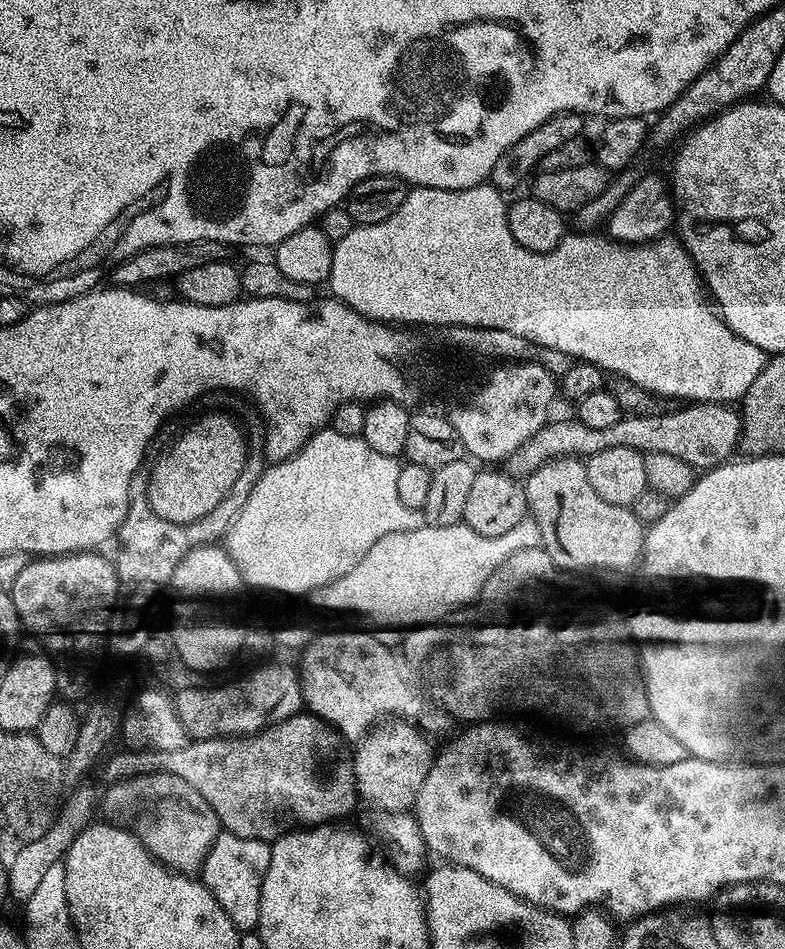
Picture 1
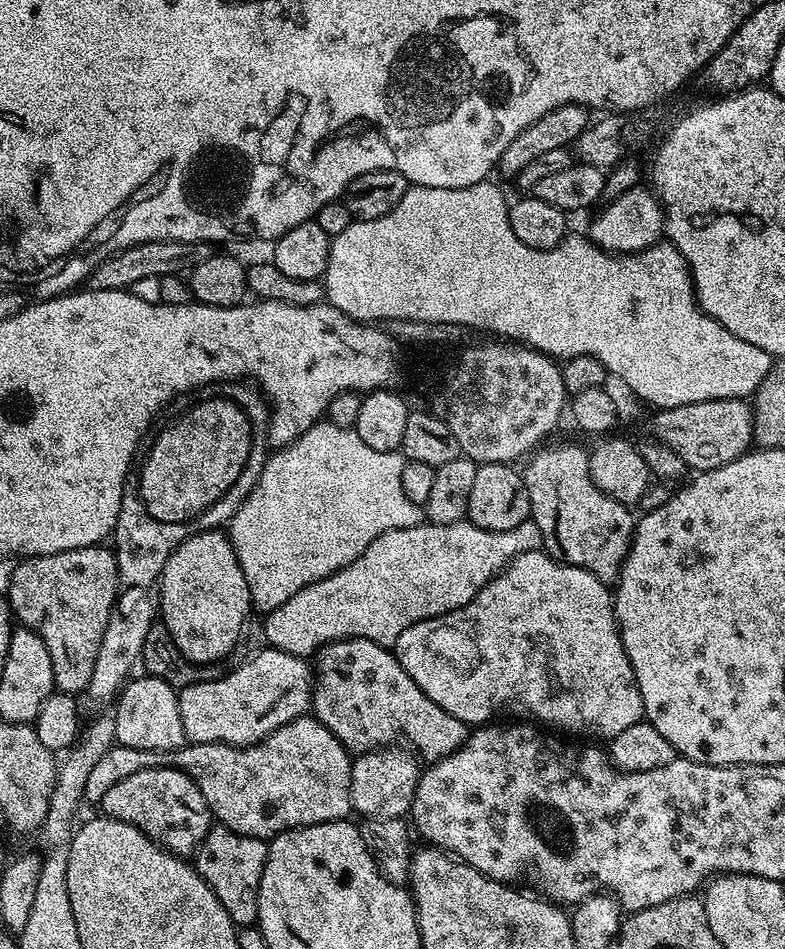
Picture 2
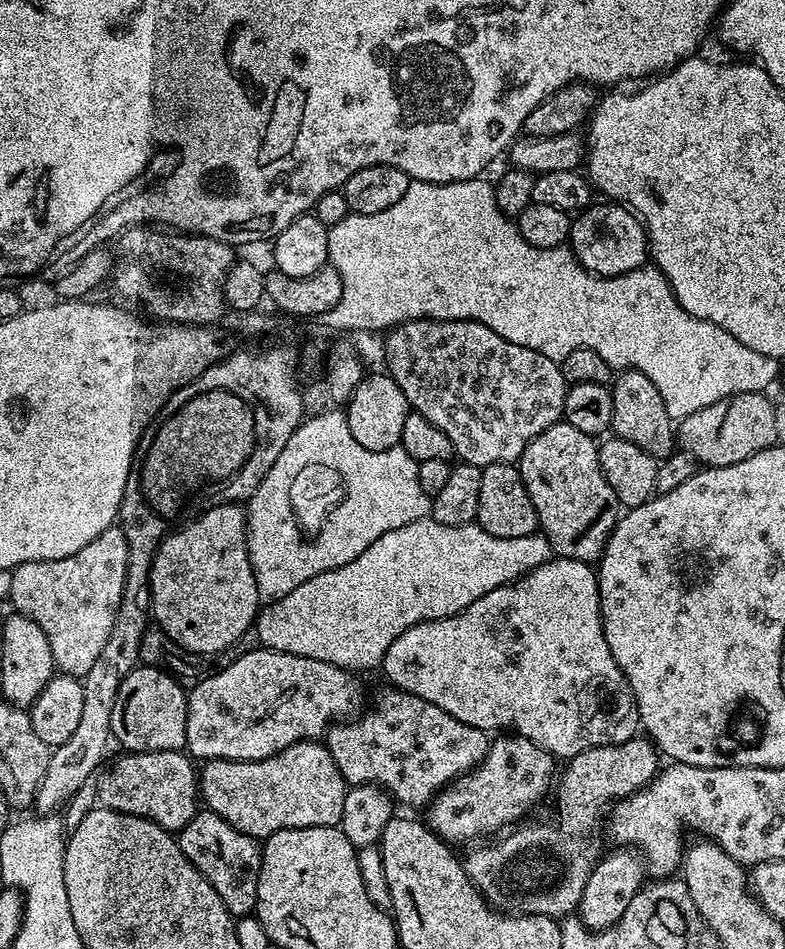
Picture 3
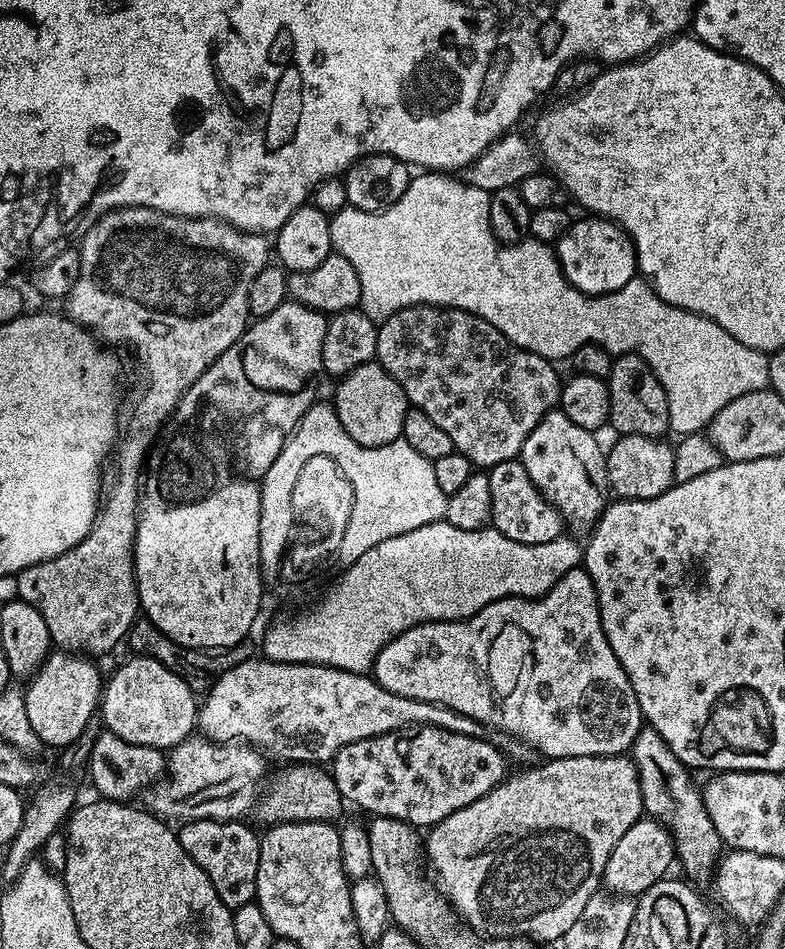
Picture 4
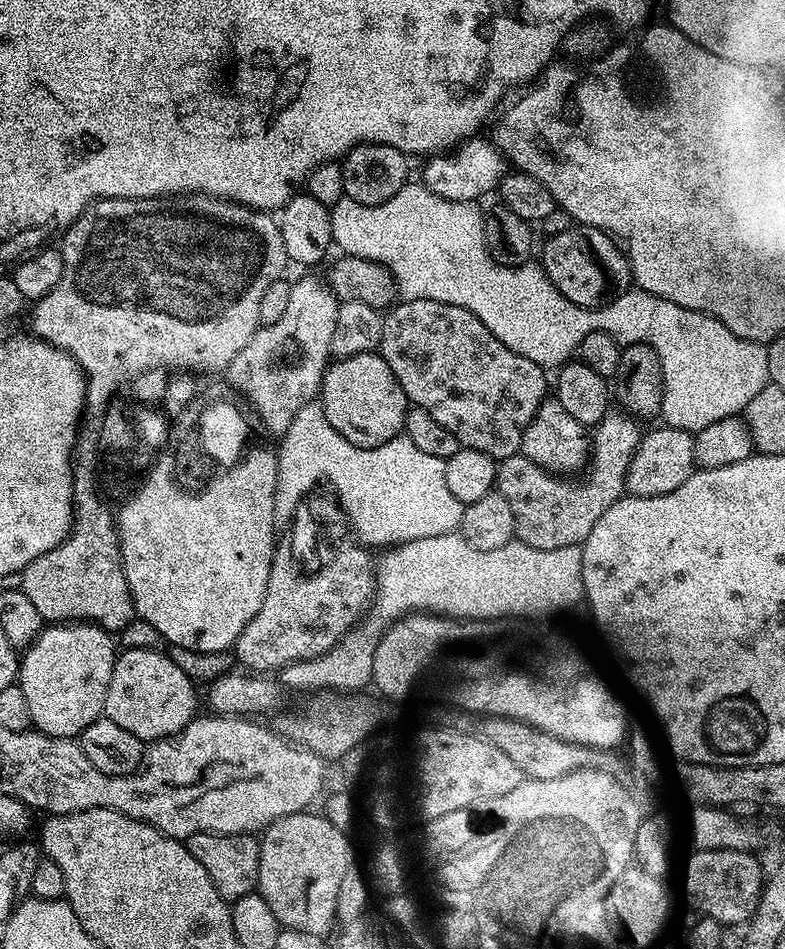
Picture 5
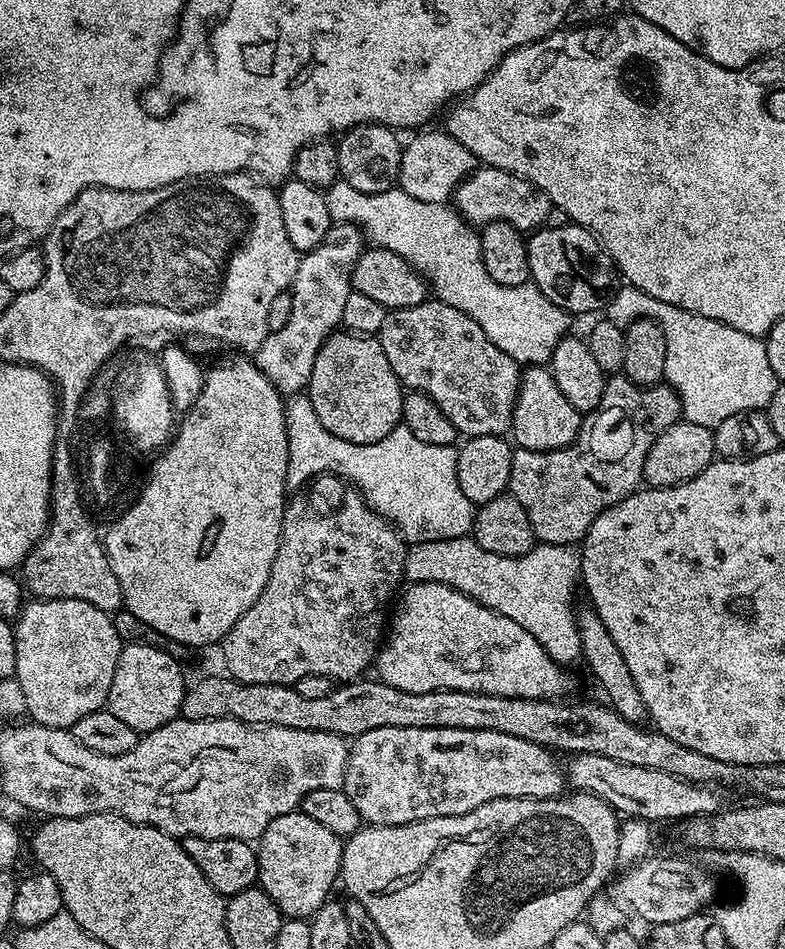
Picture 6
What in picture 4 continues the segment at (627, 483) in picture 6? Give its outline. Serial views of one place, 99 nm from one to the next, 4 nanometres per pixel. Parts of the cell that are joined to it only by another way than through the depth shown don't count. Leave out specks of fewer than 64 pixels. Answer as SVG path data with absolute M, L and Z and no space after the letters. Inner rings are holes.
M519 459L498 462L494 467L487 469L486 473L490 484L491 527L506 534L506 538L514 538L514 542L522 542L523 544L551 542L562 536L566 525L560 516L560 511L536 489L534 482L530 482L530 474L526 474L526 466L522 466Z

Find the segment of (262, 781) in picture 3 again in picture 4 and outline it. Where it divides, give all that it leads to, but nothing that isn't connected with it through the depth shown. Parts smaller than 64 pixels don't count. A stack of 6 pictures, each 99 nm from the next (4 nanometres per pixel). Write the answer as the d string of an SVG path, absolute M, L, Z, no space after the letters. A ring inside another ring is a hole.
M292 762L284 766L276 777L274 776L263 785L254 809L254 816L257 816L264 826L289 824L290 822L327 824L336 822L340 811L346 808L340 791L332 781L331 771L325 770L323 767Z

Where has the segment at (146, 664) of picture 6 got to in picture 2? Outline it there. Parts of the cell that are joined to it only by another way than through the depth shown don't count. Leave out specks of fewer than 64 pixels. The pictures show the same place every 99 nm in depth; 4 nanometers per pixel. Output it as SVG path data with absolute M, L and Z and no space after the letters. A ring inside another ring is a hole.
M140 674L125 683L115 701L114 719L116 721L116 743L134 746L138 750L158 750L174 752L184 747L182 718L178 710L180 701L177 689L156 676ZM137 679L137 680L136 680Z

